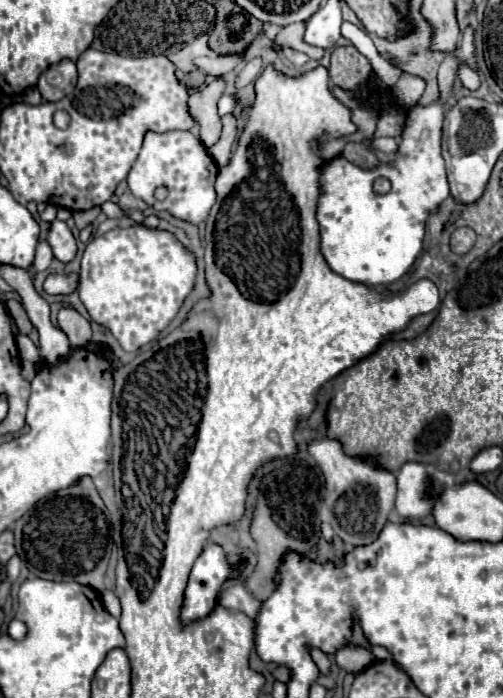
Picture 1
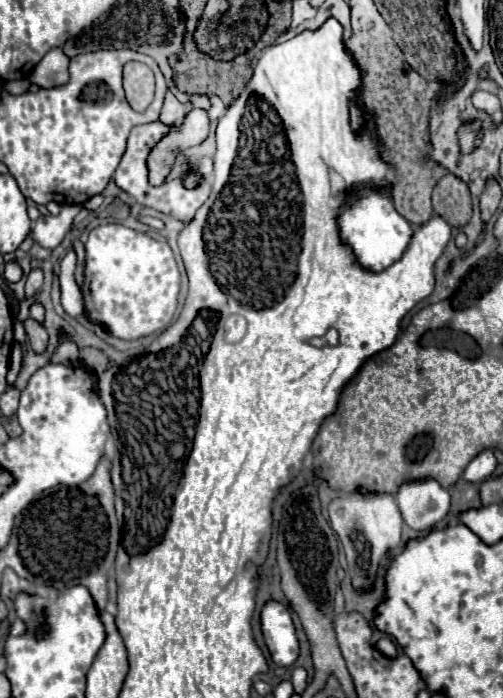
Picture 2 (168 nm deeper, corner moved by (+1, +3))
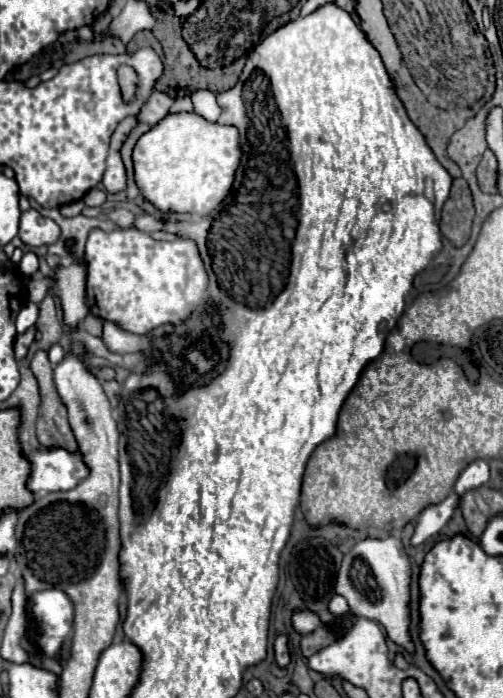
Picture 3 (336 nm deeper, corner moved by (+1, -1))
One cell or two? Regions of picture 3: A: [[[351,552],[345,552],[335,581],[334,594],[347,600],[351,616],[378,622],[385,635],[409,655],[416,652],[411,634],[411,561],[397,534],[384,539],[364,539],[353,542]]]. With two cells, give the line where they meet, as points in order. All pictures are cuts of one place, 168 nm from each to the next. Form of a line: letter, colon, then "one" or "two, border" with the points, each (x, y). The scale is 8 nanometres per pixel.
A: one

